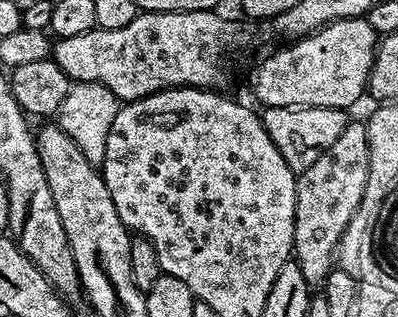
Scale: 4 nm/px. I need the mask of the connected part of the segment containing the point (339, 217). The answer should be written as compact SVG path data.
M346 123L343 134L307 166L307 170L296 173L295 186L295 238L293 239L292 259L303 270L303 278L307 278L310 286L324 285L329 272L335 268L335 253L337 244L341 241L343 230L347 230L347 222L359 210L363 202L363 190L367 190L367 174L369 173L369 143L365 124Z

